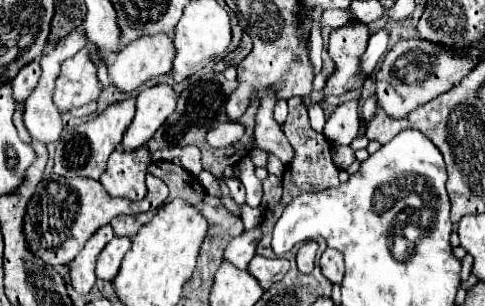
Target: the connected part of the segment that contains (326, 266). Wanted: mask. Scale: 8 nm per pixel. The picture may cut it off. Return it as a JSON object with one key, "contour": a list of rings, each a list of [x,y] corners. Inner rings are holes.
{"contour":[[[327,248],[319,260],[319,266],[323,270],[323,274],[333,282],[341,282],[343,280],[343,274],[345,274],[345,260],[343,260],[343,254],[339,254],[339,250],[333,250],[333,248]]]}

